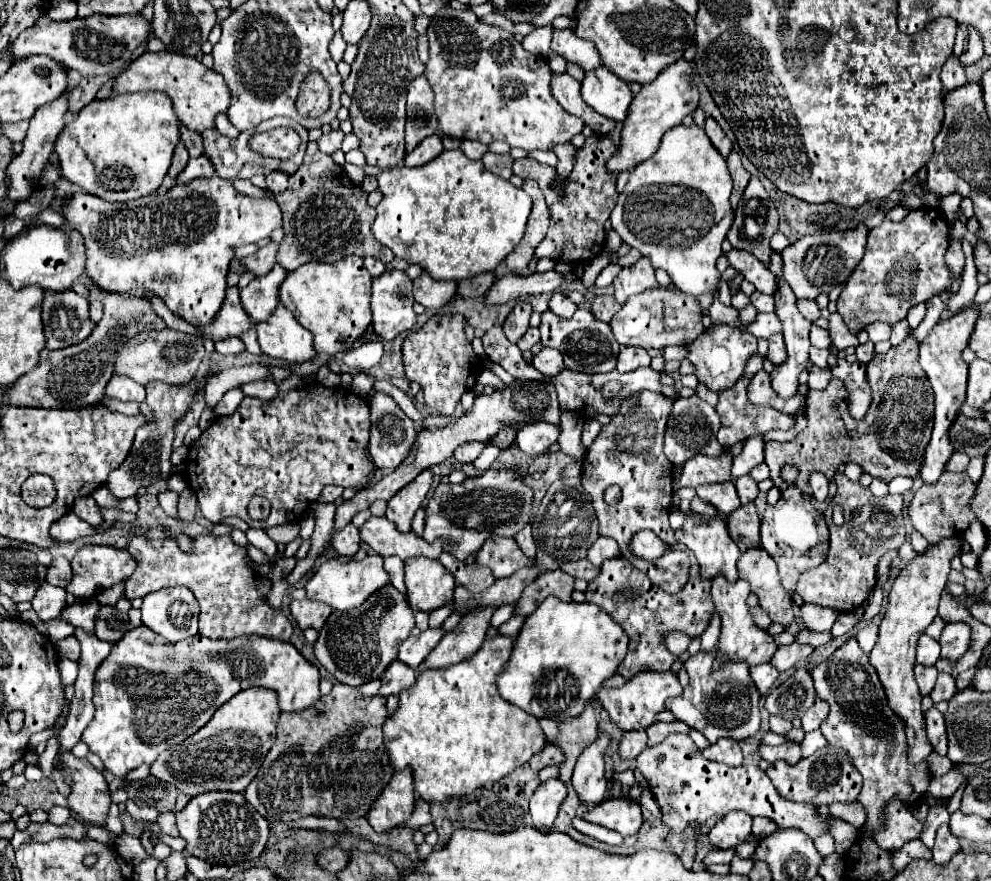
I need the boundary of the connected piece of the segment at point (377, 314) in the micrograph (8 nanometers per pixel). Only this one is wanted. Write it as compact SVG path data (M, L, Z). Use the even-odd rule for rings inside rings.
M386 269L382 277L372 281L372 329L384 341L410 331L416 323L412 311L412 281L404 271Z

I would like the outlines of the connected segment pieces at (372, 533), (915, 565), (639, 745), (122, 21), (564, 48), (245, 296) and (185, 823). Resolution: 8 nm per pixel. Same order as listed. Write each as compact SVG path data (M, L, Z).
M372 517L360 527L360 537L368 543L378 555L398 555L402 561L410 557L428 557L438 559L444 553L444 541L436 539L434 543L426 543L414 531L402 533L396 531L396 525L390 523L386 517Z
M950 537L942 539L936 545L930 545L924 553L916 555L896 577L892 591L888 595L888 607L884 613L884 619L880 623L880 633L874 649L870 651L870 663L876 669L880 683L888 695L888 705L892 707L892 713L902 719L904 731L906 731L906 743L908 743L908 763L918 765L924 761L932 747L926 741L924 735L924 715L920 709L920 691L914 681L914 651L916 641L922 635L922 631L932 623L932 619L938 615L938 601L942 595L942 589L948 581L950 571L950 559L960 553L962 537Z
M628 731L622 735L618 745L618 755L622 759L636 759L640 751L646 749L646 731Z
M46 15L36 21L36 25L28 27L16 37L16 43L12 43L12 61L22 61L30 55L42 53L50 55L52 59L58 59L68 69L80 71L82 77L90 75L118 75L124 71L130 61L136 47L140 47L152 29L152 21L140 15L90 15L86 19L72 19L66 23L56 23L48 19Z
M556 29L552 35L552 51L562 55L568 63L582 67L584 71L592 71L602 65L602 59L592 41L580 39L572 29Z
M276 263L268 275L252 279L248 283L248 287L240 291L242 305L256 323L268 319L268 315L272 315L274 307L278 307L278 303L280 303L278 289L280 289L280 283L286 279L286 275L288 275L288 271L284 271L284 267L280 267Z
M210 791L196 795L176 813L180 837L186 841L186 853L216 865L236 865L246 859L256 859L268 841L268 821L246 803L244 793Z

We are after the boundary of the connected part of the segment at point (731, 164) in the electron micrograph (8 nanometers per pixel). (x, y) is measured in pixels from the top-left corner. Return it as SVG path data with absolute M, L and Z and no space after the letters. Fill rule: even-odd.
M730 151L730 155L728 155L726 161L728 161L728 169L730 169L730 175L732 175L732 181L734 181L734 189L732 189L730 201L736 207L738 201L740 201L740 197L742 197L742 191L746 189L746 185L750 181L750 173L742 167L740 157L738 157L736 151Z

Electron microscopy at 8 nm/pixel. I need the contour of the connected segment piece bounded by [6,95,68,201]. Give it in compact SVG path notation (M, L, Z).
M62 95L60 99L56 99L54 103L46 103L44 107L40 107L40 111L36 111L36 115L30 119L30 127L28 133L24 137L24 147L22 151L12 159L12 163L8 165L6 171L6 187L8 187L8 199L12 201L26 201L32 191L38 187L38 177L42 167L48 163L50 153L54 149L54 141L58 137L58 133L62 131L62 127L66 125L64 115L68 111L68 99L66 95Z

